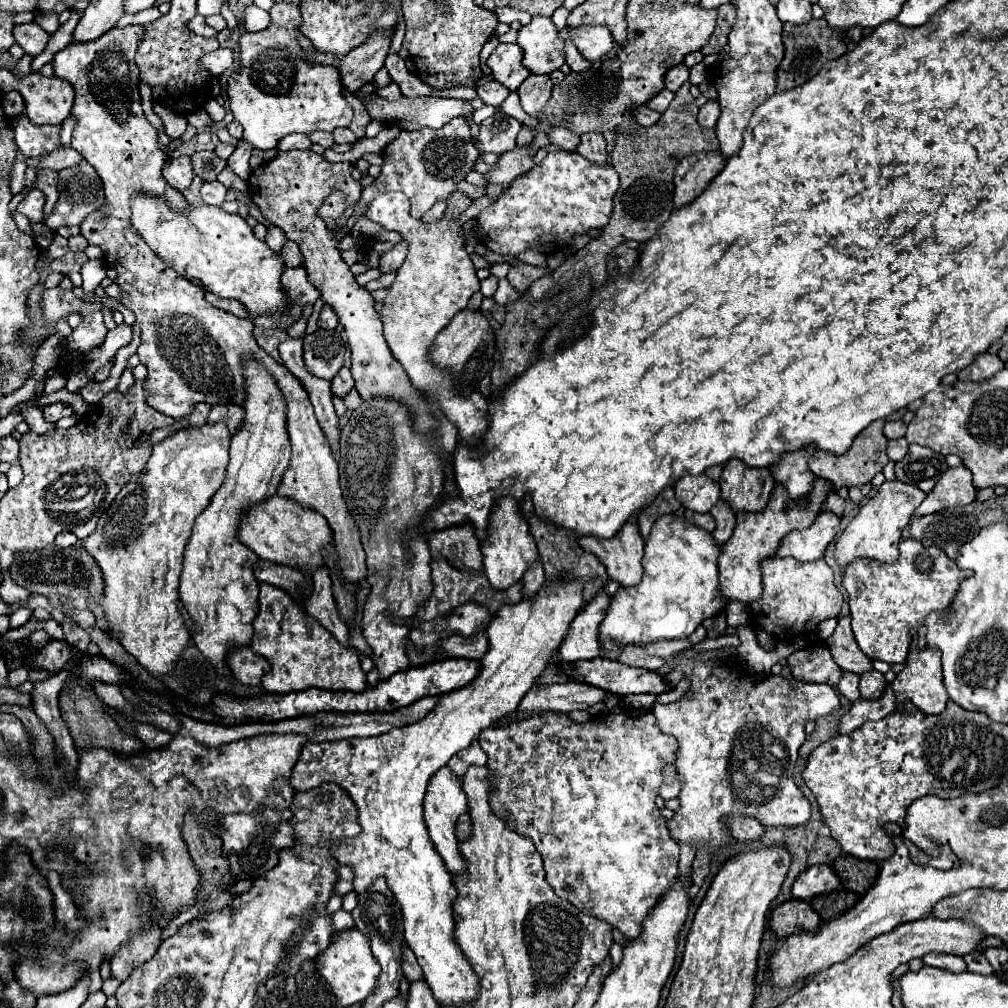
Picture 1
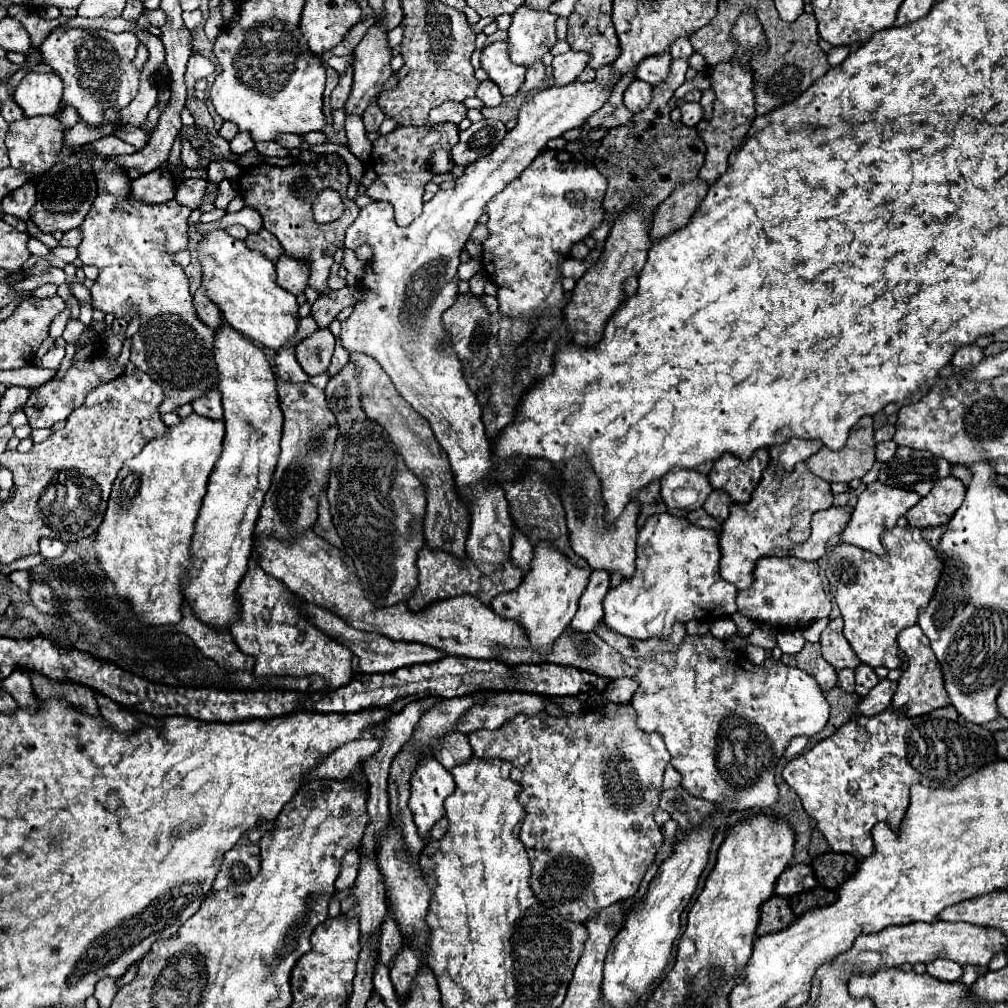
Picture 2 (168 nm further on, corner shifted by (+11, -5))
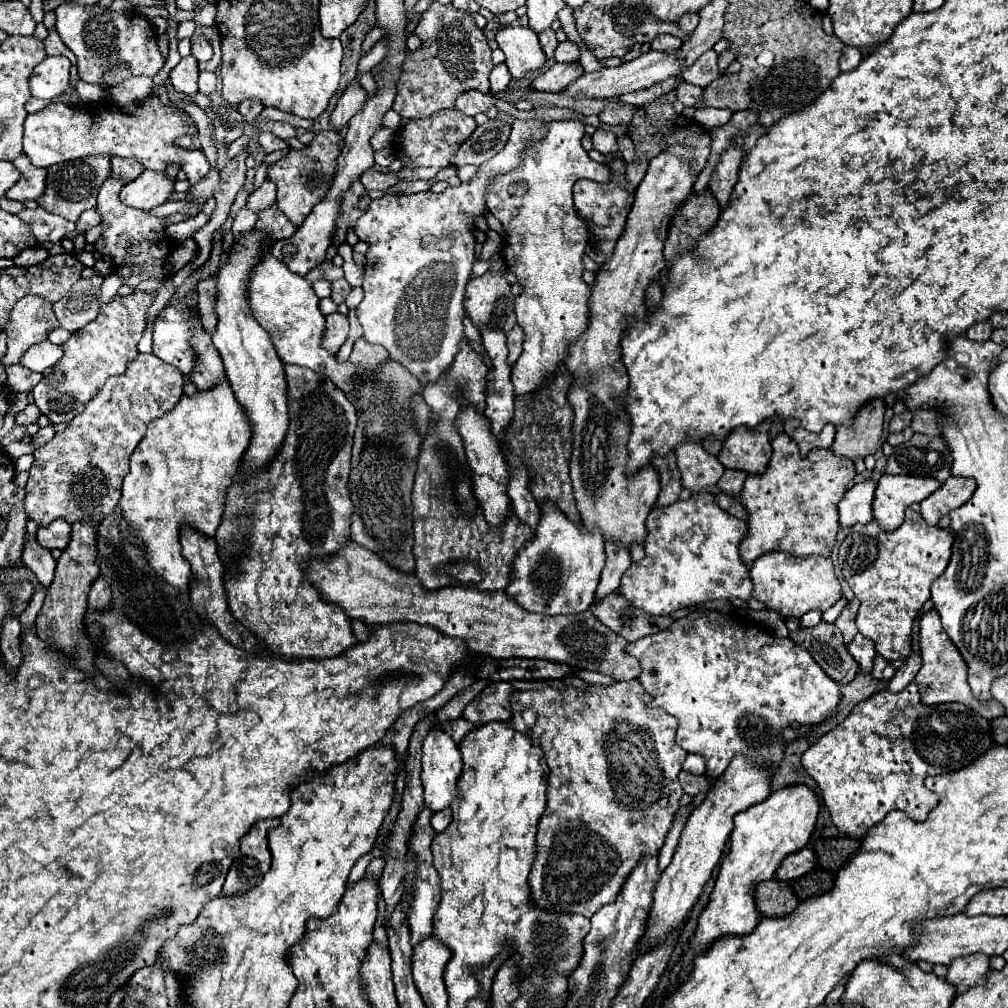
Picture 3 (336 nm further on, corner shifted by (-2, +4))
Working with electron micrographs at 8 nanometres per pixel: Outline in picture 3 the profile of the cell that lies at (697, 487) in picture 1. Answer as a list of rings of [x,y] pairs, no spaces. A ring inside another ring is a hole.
[[[684,440],[674,448],[678,458],[678,468],[682,472],[682,486],[690,488],[692,492],[702,492],[708,486],[714,486],[724,466],[718,462],[716,456],[708,454],[700,442]]]

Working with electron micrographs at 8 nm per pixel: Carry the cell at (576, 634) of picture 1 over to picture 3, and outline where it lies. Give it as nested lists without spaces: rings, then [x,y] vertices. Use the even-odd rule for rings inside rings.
[[[604,544],[606,546],[606,566],[602,570],[602,578],[596,590],[596,596],[608,596],[618,590],[622,574],[630,568],[630,552],[626,548],[618,548],[618,544]]]

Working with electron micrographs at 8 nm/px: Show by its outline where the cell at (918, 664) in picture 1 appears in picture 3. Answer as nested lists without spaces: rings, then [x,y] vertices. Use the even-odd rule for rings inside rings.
[[[932,608],[930,612],[926,612],[920,620],[920,650],[922,650],[922,668],[916,674],[914,682],[916,684],[924,684],[926,690],[922,694],[922,702],[924,704],[942,704],[942,702],[960,702],[970,706],[970,710],[982,714],[984,718],[992,720],[998,716],[1004,716],[1004,710],[998,702],[990,700],[986,704],[980,704],[974,696],[972,690],[968,686],[968,668],[966,662],[962,660],[962,654],[958,652],[958,648],[954,648],[954,642],[946,636],[942,624],[940,624],[940,616],[938,612]]]

